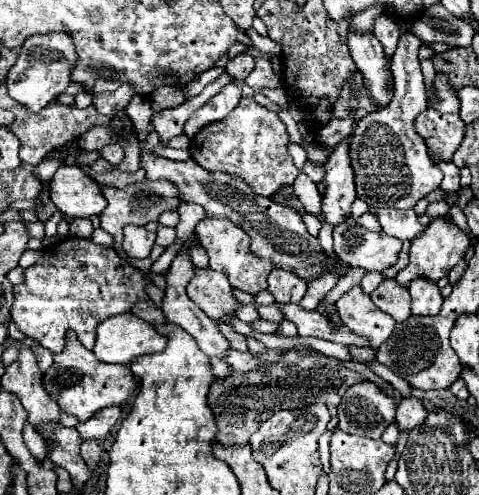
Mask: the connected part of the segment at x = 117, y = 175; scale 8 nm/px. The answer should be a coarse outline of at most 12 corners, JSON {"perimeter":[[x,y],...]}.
{"perimeter":[[80,166],[100,186],[123,188],[143,180],[141,166],[135,173],[113,166],[110,172],[98,173]]}

